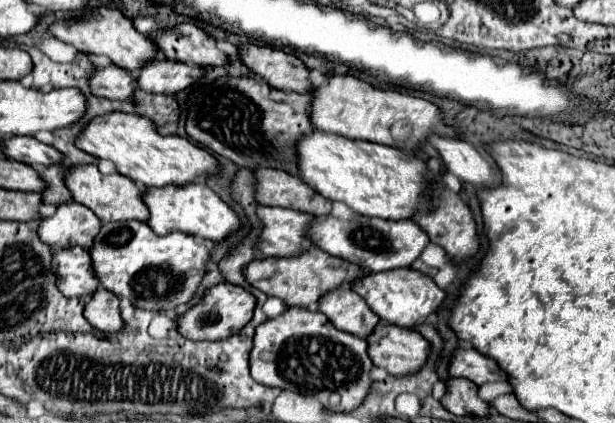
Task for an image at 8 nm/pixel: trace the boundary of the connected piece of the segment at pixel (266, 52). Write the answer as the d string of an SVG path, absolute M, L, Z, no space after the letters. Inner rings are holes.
M254 43L238 45L238 57L256 75L260 75L270 87L282 91L310 91L308 69L300 59L280 49L260 47Z

